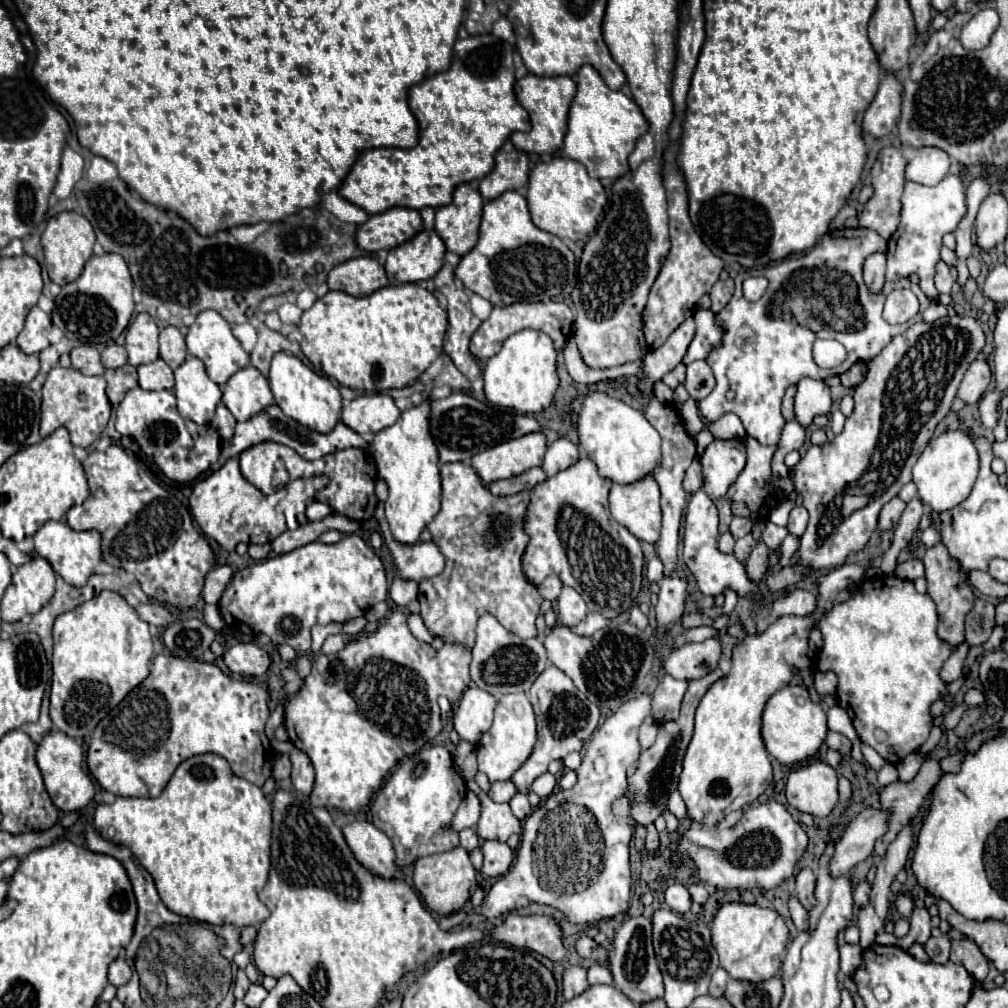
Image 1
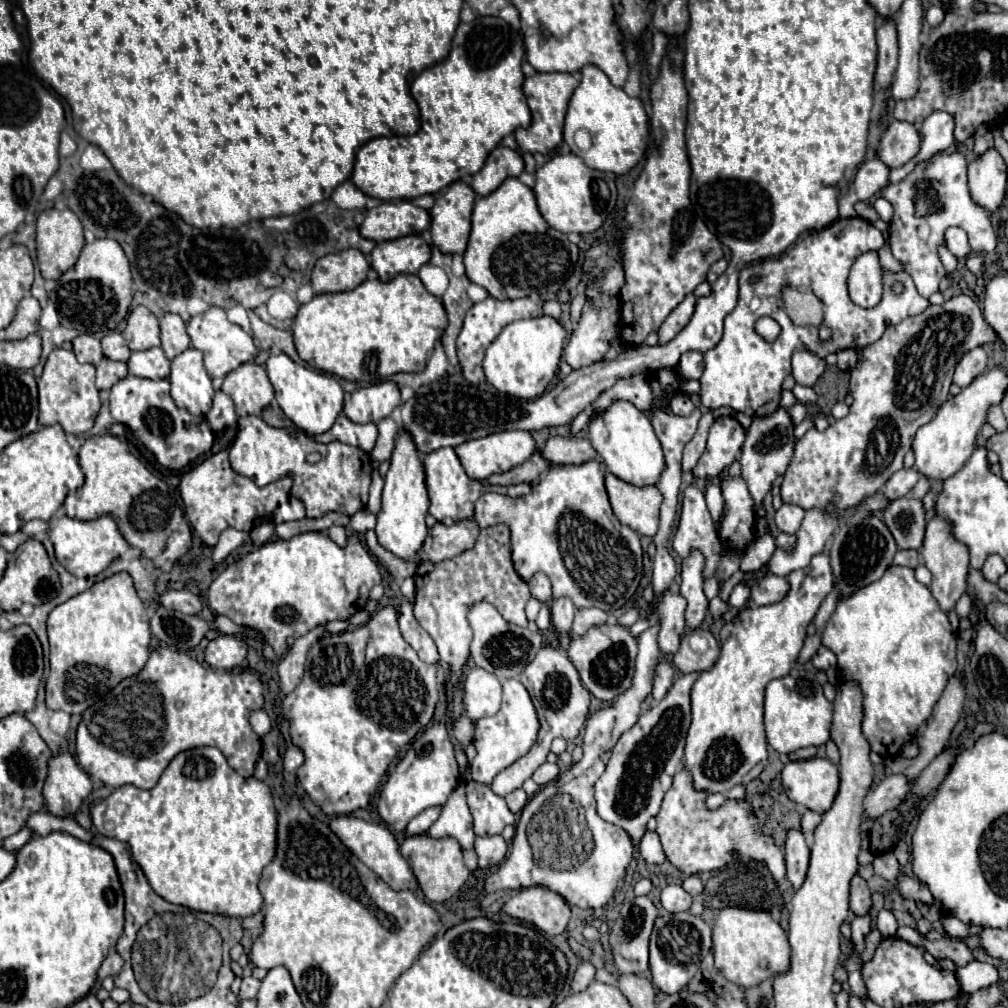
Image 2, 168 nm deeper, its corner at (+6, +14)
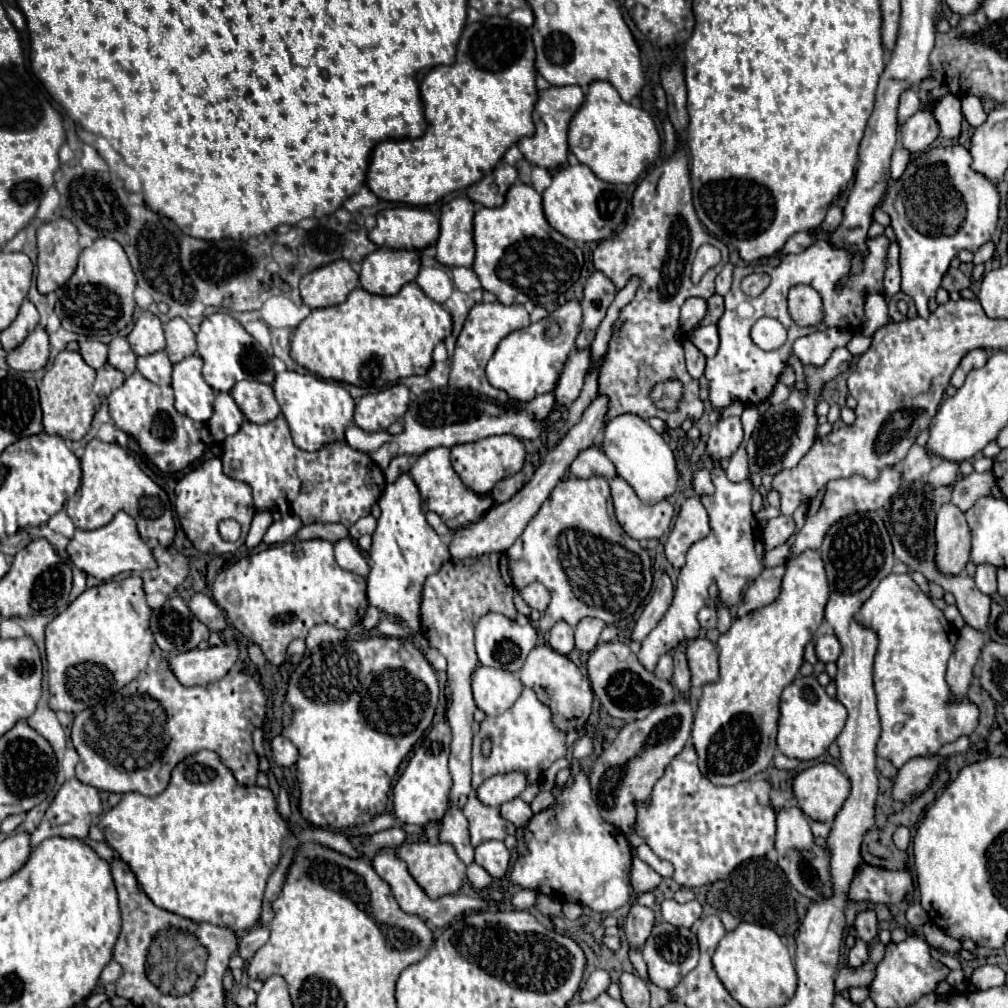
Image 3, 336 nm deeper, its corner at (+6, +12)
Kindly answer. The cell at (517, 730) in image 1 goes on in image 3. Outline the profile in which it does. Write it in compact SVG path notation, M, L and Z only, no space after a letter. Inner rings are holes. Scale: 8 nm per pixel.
M524 688L522 696L514 702L510 710L506 710L500 716L488 716L480 722L480 730L474 736L472 748L472 788L476 790L476 786L492 774L504 772L524 772L530 780L540 780L542 772L548 770L554 760L566 758L566 752L566 734L562 734L562 730L554 726L550 708L538 700L532 688ZM484 736L492 738L492 752L488 758L484 758L480 752Z

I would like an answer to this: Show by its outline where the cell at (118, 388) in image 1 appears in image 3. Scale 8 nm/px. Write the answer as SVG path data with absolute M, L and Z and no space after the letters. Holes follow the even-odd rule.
M104 364L98 372L96 372L96 382L94 382L94 390L98 396L108 396L112 390L116 390L122 382L124 382L124 374L120 374L120 370L112 368L110 364Z

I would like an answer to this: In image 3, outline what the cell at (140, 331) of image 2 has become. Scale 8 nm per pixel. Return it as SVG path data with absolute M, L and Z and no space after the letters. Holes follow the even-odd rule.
M142 312L132 332L128 334L128 342L138 356L164 350L166 342L164 342L164 330L162 330L160 318L152 312Z

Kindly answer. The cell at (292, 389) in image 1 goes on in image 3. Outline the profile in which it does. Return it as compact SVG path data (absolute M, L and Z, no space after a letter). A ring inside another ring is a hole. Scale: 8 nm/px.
M286 370L276 374L274 394L282 408L282 414L290 424L294 444L306 452L314 452L324 448L326 444L344 440L346 428L354 420L354 400L348 394L348 390L338 382L322 380L312 374L296 374Z

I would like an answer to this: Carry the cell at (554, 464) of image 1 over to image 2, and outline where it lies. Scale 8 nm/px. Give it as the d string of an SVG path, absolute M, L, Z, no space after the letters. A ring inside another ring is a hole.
M550 436L540 454L550 464L580 464L598 456L584 436Z

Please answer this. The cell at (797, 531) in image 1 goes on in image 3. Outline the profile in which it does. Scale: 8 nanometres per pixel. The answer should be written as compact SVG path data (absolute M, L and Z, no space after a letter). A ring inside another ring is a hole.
M780 514L778 518L772 518L766 522L766 526L762 528L762 538L764 538L764 546L766 550L772 550L780 544L784 544L796 530L796 524L792 520L792 516L784 516Z

